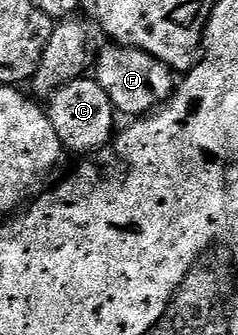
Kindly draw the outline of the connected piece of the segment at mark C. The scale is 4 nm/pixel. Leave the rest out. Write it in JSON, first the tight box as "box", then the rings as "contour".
{"box":[48,76,116,156],"contour":[[[83,76],[64,84],[55,94],[49,95],[48,113],[52,120],[52,128],[56,128],[56,136],[60,136],[63,147],[74,154],[94,156],[97,150],[111,145],[116,137],[114,118],[116,111],[112,100],[108,100],[108,92],[100,88],[100,84],[92,76]]]}

